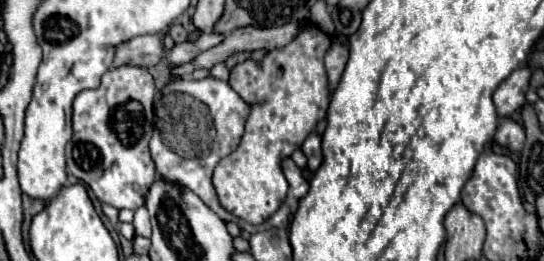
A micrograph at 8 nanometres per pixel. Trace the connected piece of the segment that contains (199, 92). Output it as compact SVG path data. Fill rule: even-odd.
M213 76L203 78L203 80L193 80L193 78L171 80L155 94L153 108L155 108L155 132L153 132L149 148L151 148L151 156L153 156L155 166L163 180L167 180L171 184L187 186L221 220L237 222L243 230L247 230L251 234L255 234L259 230L267 230L267 228L287 228L289 226L289 222L297 210L299 198L303 198L309 190L307 180L303 178L301 170L295 166L295 162L291 158L285 158L281 164L283 174L289 182L287 198L281 204L281 208L271 218L267 218L261 226L247 224L245 220L233 216L217 200L217 192L211 182L213 168L219 164L221 158L229 156L239 146L243 126L245 126L245 120L249 114L249 106L245 104L245 100L227 82L217 80Z

